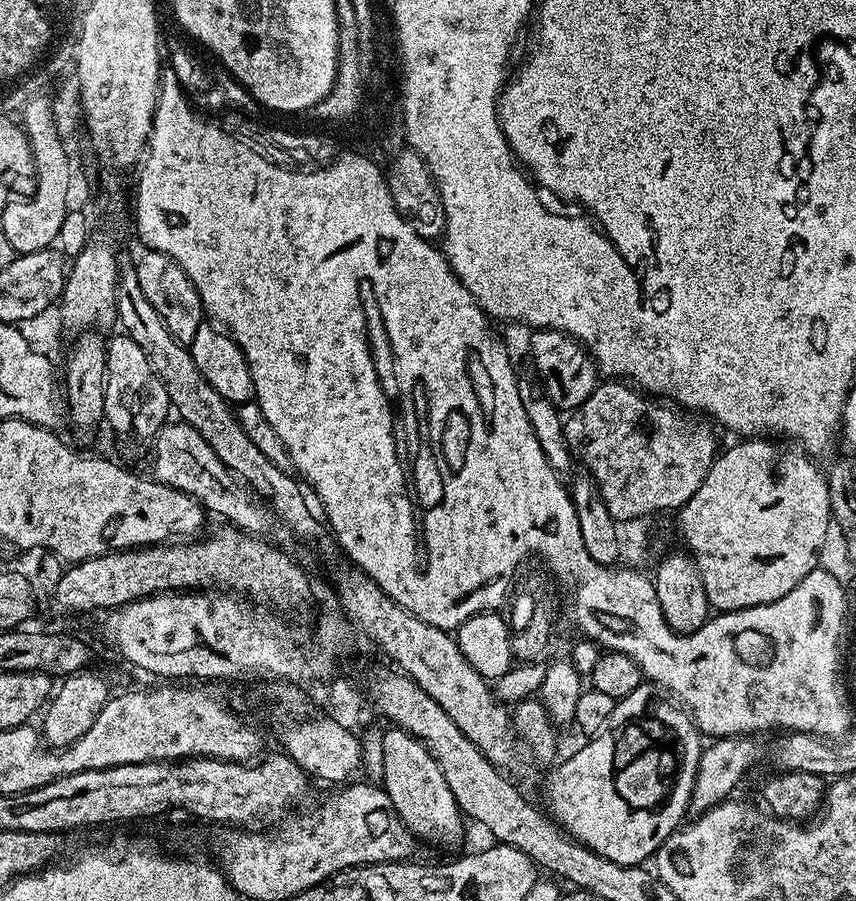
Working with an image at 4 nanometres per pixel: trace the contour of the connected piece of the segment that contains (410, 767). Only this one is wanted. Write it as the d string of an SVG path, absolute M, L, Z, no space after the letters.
M395 726L389 727L382 738L384 776L382 779L382 792L392 803L396 811L396 820L405 825L417 841L429 840L432 844L452 844L464 832L465 817L456 804L454 794L450 794L450 786L446 786L446 778L442 778L442 770L438 762L426 750L426 746L416 736L411 736L406 730Z

